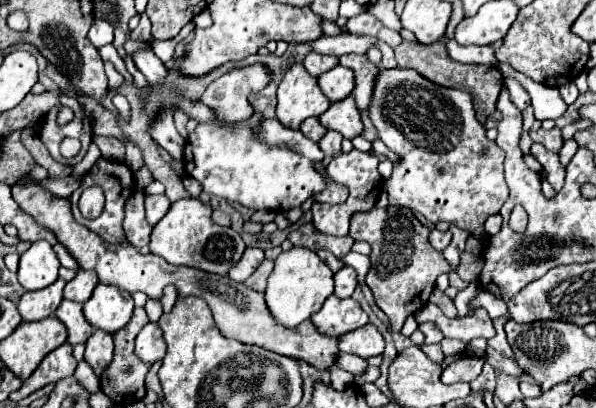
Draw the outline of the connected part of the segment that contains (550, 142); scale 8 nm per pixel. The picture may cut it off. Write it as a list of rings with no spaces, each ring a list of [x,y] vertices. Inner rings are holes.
[[[554,127],[554,129],[550,129],[550,131],[546,131],[546,129],[530,131],[530,137],[532,137],[532,141],[542,143],[542,145],[544,145],[548,151],[552,151],[552,153],[560,153],[562,143],[564,143],[558,127]]]

